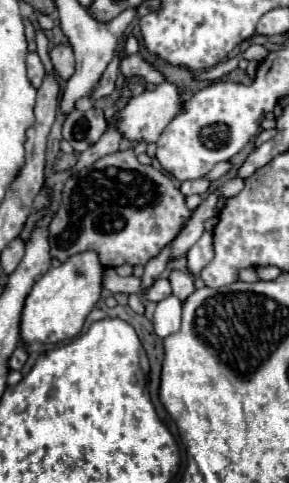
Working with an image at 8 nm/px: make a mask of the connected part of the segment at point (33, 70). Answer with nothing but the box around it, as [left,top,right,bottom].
[27,53,45,87]

